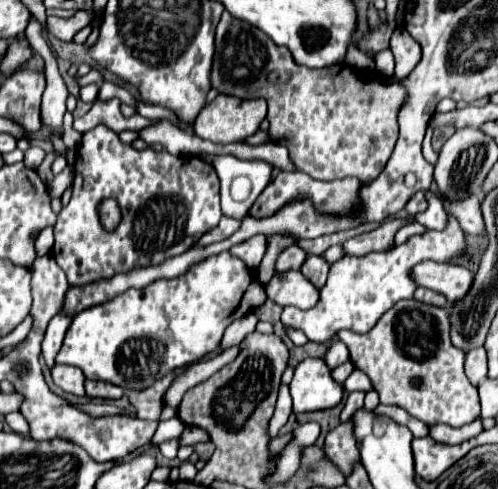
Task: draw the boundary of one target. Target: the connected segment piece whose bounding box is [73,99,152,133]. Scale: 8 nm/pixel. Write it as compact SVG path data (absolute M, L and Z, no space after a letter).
M110 99L110 101L94 101L94 109L92 113L86 113L84 117L74 119L73 127L76 131L84 133L86 129L94 129L94 125L106 125L110 129L114 129L116 133L124 131L124 129L132 129L132 131L140 131L146 125L150 125L152 121L140 117L138 113L130 119L126 119L120 113L120 101L118 99Z

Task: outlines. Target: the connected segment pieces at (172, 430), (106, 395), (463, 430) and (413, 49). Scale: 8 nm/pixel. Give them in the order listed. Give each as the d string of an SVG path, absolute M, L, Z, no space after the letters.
M174 417L174 419L170 419L170 421L160 421L160 425L158 425L158 429L156 429L156 435L154 435L152 443L160 445L162 441L176 439L176 437L182 435L182 431L184 431L184 427L182 427L182 423L178 421L178 417Z
M86 381L86 395L100 399L120 399L124 395L124 389L106 381Z
M476 417L470 425L462 425L462 427L448 427L448 425L434 425L430 427L430 437L440 441L440 443L462 443L478 433L482 433L482 419Z
M396 29L390 39L390 51L396 59L396 77L404 79L416 67L422 57L421 47L406 29Z

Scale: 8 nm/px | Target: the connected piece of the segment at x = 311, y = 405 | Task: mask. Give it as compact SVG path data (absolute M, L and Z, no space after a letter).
M308 357L298 363L294 379L290 381L290 393L294 413L310 413L336 407L344 399L346 389L334 381L324 357Z

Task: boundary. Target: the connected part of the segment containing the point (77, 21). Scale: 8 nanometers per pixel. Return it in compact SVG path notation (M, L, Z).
M76 11L74 17L70 19L60 19L60 17L48 17L46 19L46 29L60 41L72 41L74 33L86 27L90 21L90 15L86 11Z

